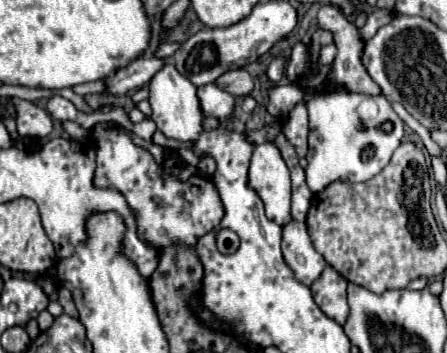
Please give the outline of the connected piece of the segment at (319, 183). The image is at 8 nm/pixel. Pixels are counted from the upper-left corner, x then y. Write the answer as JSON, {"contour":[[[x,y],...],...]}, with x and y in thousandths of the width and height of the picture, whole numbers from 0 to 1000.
{"contour":[[[743,258],[743,263],[707,263],[689,292],[694,326],[694,428],[685,439],[685,518],[698,547],[725,541],[747,513],[823,513],[846,496],[872,456],[877,433],[890,422],[895,394],[904,382],[899,337],[877,314],[868,280],[859,269],[823,275],[805,263],[774,263],[774,258]]]}

